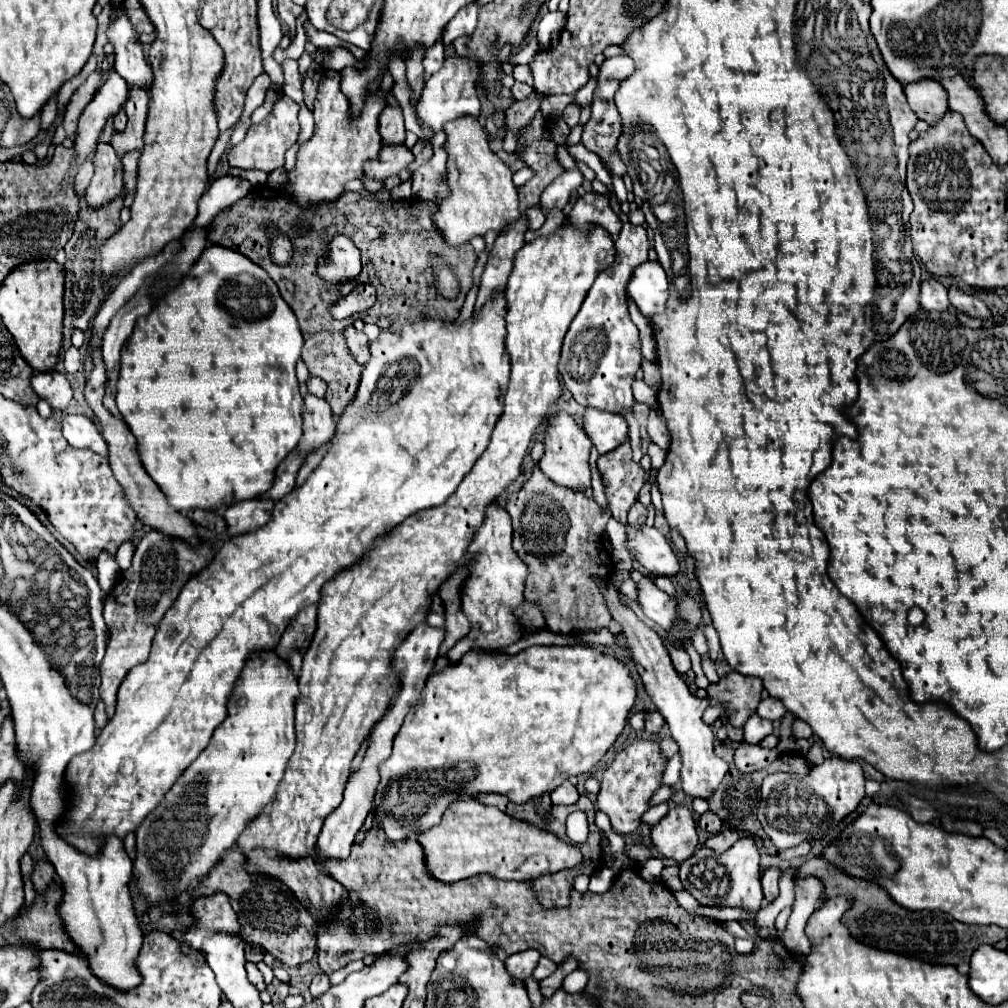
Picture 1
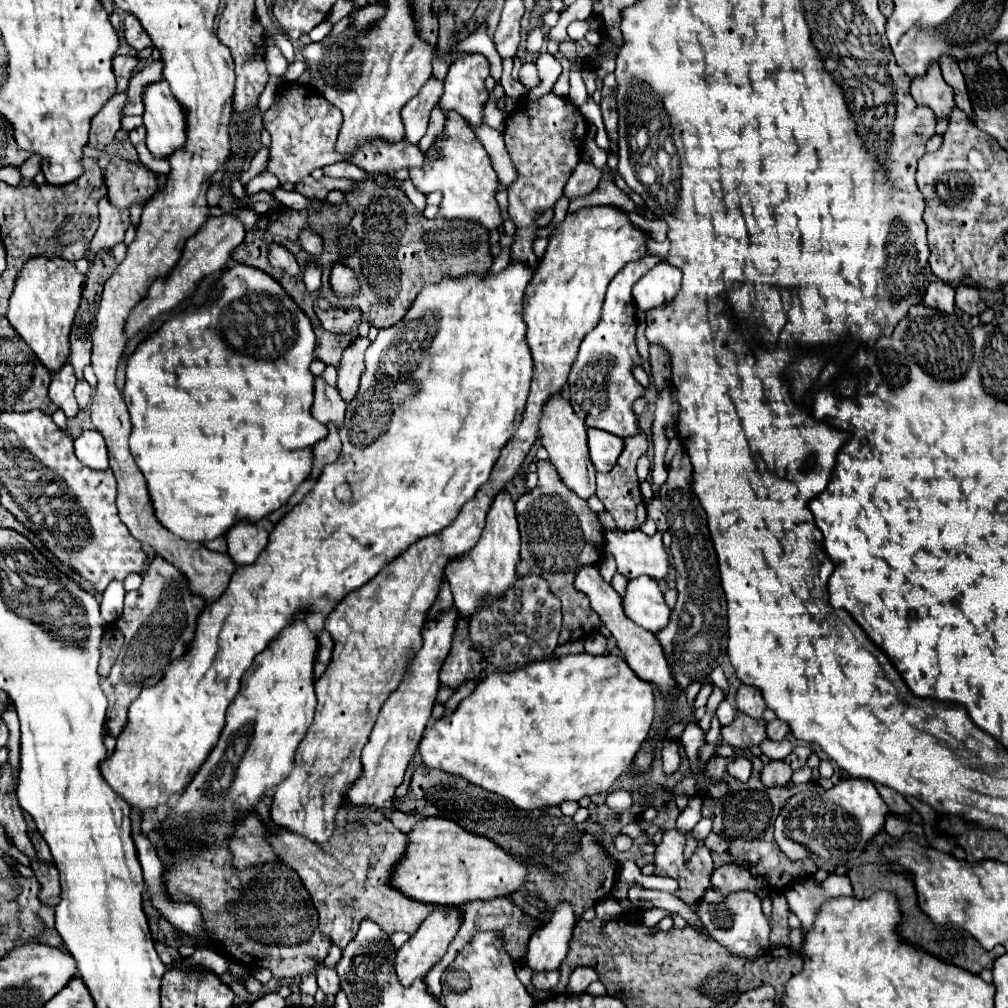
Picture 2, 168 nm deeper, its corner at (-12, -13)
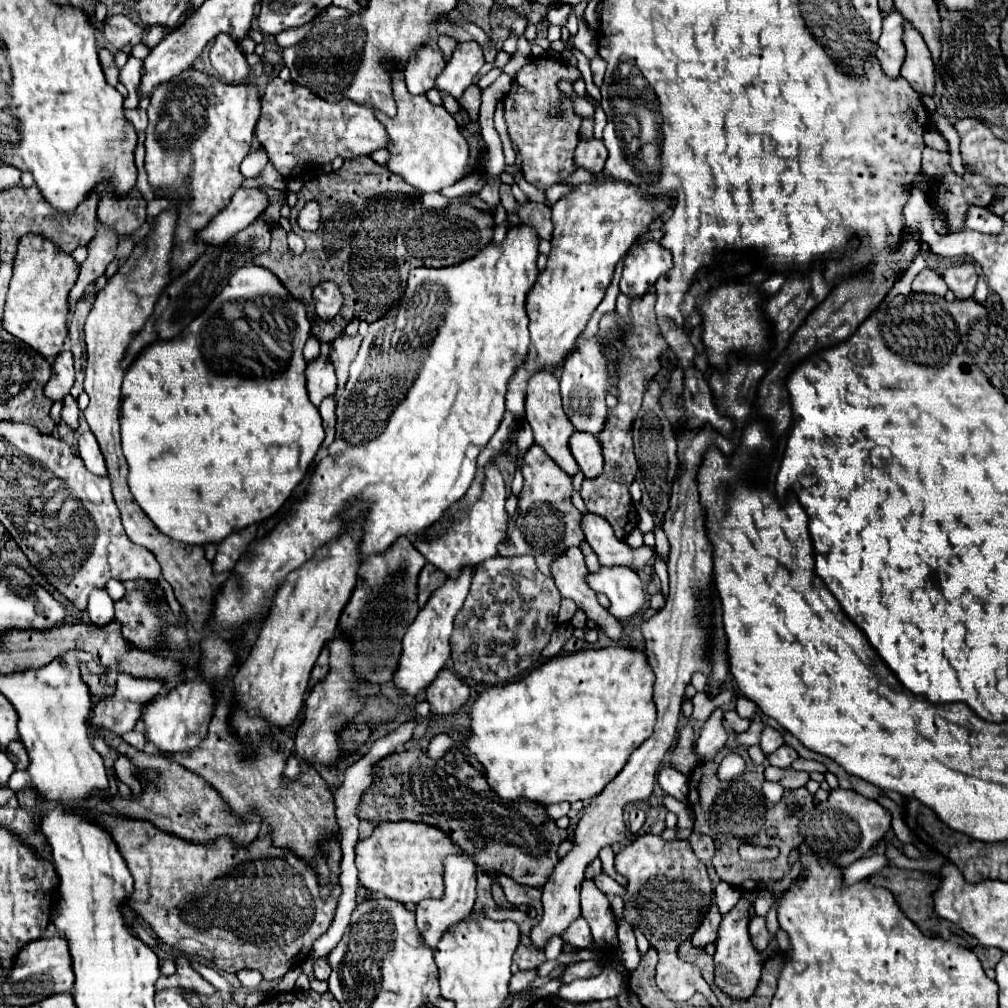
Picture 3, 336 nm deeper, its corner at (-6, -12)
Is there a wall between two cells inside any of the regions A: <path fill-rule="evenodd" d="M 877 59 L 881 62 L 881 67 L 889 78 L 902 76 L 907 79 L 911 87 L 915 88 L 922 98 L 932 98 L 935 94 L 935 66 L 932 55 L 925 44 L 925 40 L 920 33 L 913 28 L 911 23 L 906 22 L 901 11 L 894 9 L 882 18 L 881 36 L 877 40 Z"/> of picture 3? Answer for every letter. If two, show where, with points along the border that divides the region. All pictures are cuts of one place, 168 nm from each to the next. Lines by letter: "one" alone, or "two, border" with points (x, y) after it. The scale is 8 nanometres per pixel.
A: two, border (906, 22), (902, 34), (905, 56), (899, 69), (900, 75)

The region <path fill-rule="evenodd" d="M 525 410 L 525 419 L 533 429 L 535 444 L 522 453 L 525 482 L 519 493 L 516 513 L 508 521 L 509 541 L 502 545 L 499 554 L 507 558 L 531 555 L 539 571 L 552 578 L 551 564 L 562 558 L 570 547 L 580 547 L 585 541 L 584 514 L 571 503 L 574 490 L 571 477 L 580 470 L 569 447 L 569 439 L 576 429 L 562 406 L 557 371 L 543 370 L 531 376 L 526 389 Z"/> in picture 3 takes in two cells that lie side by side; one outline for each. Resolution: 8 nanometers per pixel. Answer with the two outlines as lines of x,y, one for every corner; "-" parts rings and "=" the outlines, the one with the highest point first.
543,370
531,376
526,389
525,398
526,422
533,429
534,443
545,450
552,461
558,465
569,477
579,472
578,463
575,462
570,451
569,439
576,429
569,421
560,394
560,378
557,371
=
532,444
522,455
525,482
519,493
516,513
508,521
509,541
502,545
499,554
507,558
531,555
539,571
552,578
551,564
562,558
570,547
580,547
585,541
582,526
584,514
571,503
574,490
571,477
550,459
543,448

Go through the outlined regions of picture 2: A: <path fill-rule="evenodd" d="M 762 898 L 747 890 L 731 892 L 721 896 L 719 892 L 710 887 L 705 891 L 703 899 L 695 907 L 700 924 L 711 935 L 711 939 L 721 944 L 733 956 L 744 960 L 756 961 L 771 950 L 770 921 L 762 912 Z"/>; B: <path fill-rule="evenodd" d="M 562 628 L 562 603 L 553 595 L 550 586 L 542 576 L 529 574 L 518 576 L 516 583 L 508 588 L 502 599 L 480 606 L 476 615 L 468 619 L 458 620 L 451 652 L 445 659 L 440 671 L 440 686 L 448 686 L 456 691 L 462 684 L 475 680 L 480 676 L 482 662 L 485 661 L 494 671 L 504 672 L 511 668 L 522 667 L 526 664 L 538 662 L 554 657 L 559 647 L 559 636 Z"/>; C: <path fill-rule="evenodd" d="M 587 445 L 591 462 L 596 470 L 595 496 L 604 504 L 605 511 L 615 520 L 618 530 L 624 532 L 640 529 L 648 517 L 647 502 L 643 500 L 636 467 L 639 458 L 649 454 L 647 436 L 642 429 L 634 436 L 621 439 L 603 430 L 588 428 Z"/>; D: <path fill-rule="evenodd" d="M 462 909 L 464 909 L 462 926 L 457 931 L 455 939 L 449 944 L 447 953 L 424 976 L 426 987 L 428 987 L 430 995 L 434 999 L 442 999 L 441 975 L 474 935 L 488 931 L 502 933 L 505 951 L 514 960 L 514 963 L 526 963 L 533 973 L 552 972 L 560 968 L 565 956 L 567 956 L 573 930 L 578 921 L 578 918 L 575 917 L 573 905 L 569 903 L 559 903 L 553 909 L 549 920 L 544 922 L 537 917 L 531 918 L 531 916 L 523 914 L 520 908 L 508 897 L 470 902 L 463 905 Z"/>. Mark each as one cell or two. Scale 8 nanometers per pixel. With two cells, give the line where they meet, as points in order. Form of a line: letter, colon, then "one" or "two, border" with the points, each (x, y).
A: one
B: two, border (468, 619), (470, 645), (484, 660)
C: two, border (623, 439), (623, 447), (612, 467), (608, 471), (596, 473)
D: two, border (543, 922), (530, 935), (523, 961)

